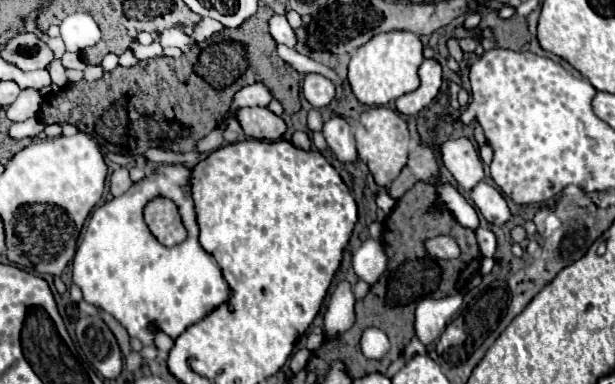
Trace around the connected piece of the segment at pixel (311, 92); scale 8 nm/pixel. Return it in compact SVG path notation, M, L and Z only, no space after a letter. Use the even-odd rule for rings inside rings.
M306 74L302 82L302 92L314 108L326 108L336 96L336 86L322 74ZM304 84L306 84L306 92L304 92Z

